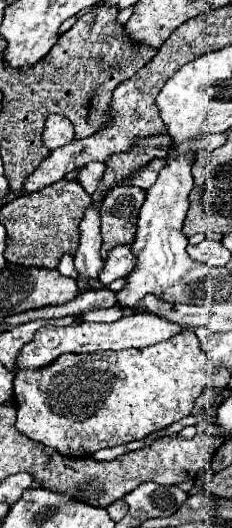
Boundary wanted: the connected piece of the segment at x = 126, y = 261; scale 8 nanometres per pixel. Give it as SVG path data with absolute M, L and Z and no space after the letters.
M121 245L115 247L113 251L109 251L103 269L99 271L99 281L103 285L109 285L115 279L121 279L125 275L129 275L129 271L133 269L133 253L129 251L129 245Z

